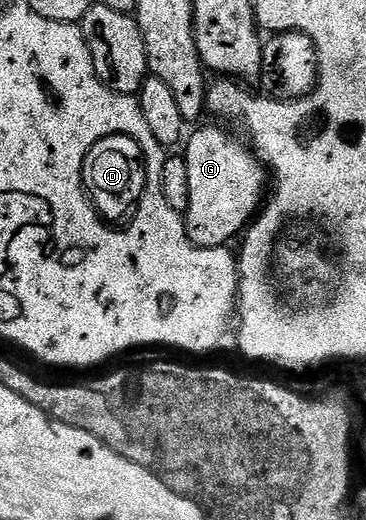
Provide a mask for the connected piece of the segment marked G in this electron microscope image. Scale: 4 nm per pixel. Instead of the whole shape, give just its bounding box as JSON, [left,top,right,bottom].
[184,126,268,247]

